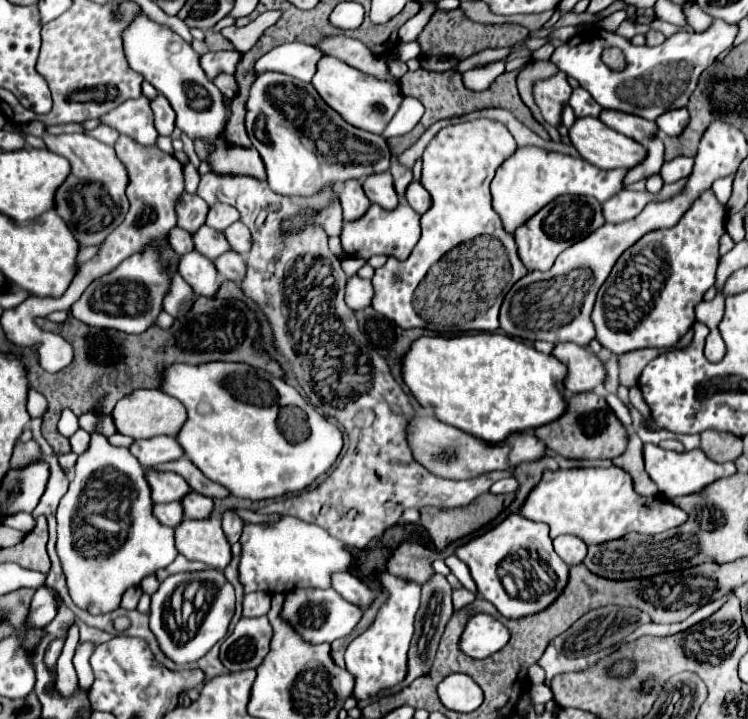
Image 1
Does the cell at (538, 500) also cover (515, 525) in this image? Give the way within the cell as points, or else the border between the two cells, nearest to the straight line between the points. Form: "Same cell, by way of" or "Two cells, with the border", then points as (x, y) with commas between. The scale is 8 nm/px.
Two cells, with the border (520, 514), (523, 515), (525, 518), (532, 520), (533, 522), (548, 524), (550, 528), (550, 537), (552, 539)

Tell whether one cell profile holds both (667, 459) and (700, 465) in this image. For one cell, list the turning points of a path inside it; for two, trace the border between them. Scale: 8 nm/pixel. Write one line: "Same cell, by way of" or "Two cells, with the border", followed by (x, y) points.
Same cell, by way of (684, 465)

